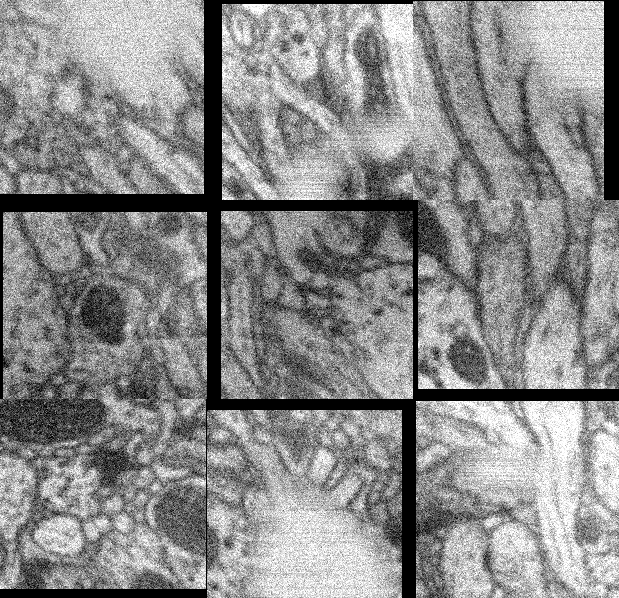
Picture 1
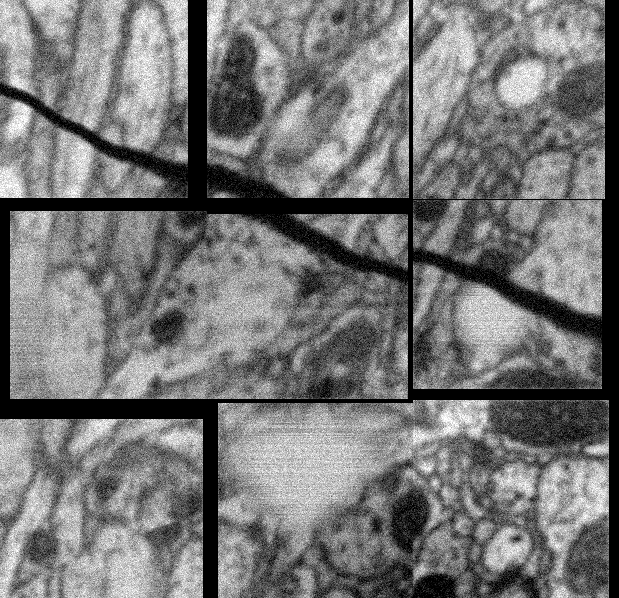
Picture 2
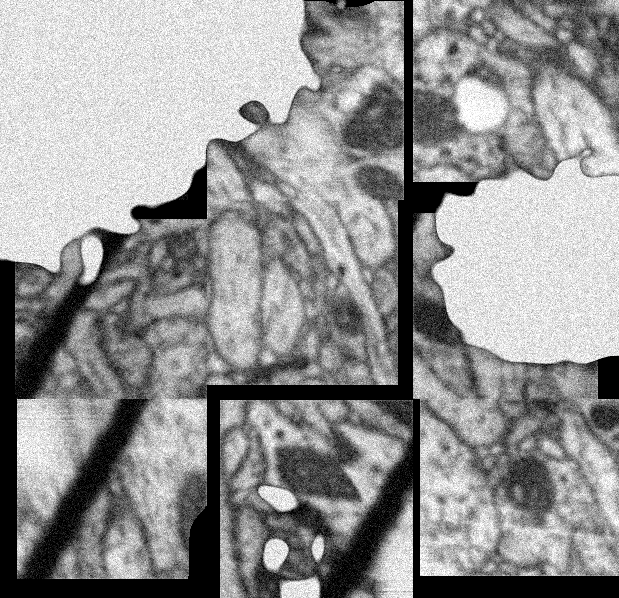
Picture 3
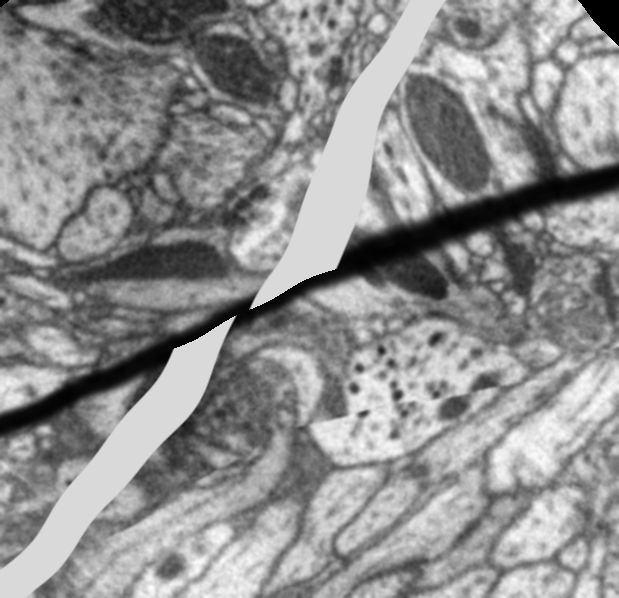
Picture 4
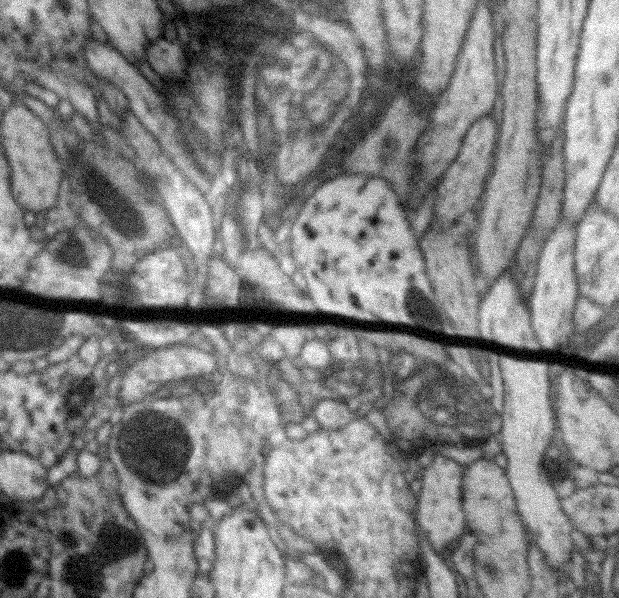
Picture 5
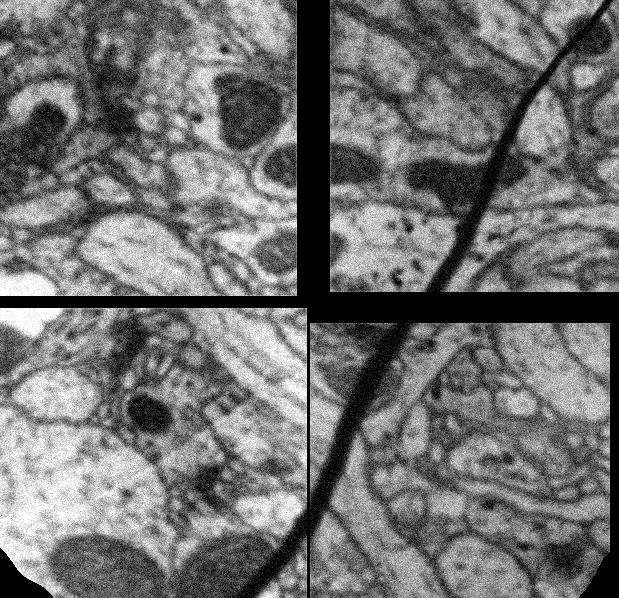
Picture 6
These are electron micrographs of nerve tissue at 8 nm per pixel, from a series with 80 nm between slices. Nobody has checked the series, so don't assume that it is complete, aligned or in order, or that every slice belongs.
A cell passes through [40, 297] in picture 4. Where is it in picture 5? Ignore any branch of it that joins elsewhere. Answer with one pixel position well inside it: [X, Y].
[82, 100]

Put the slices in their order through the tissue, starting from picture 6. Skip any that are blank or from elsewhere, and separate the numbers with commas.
6, 3, 2, 1, 5, 4

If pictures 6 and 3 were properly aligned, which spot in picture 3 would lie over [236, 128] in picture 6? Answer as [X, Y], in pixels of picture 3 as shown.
[354, 133]

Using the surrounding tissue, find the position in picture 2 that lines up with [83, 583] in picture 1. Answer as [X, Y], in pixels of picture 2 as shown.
[493, 595]

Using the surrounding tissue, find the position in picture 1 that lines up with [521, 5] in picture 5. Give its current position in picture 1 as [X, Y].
[456, 55]

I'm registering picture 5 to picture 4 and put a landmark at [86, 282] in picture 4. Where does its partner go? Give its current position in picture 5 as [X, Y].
[62, 114]

